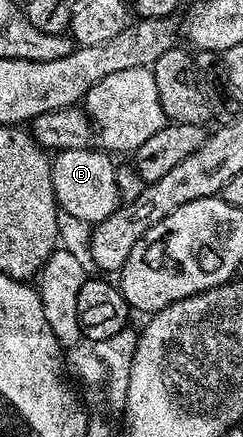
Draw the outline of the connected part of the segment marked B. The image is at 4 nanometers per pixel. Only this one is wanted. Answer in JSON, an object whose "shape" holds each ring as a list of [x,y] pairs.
{"shape":[[[96,147],[62,149],[51,158],[52,187],[56,204],[74,218],[95,223],[106,219],[121,204],[116,182],[117,162],[107,152]]]}

